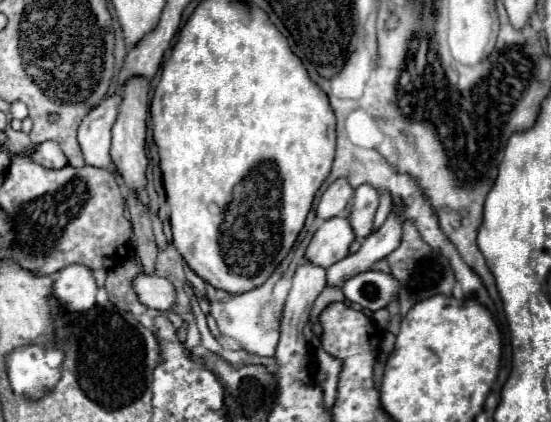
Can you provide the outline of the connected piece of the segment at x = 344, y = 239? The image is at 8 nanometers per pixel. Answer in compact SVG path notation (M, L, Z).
M342 216L330 218L322 222L320 228L314 232L310 244L306 246L304 258L314 266L328 268L348 256L348 248L352 240L354 240L354 232L350 228L350 222Z

